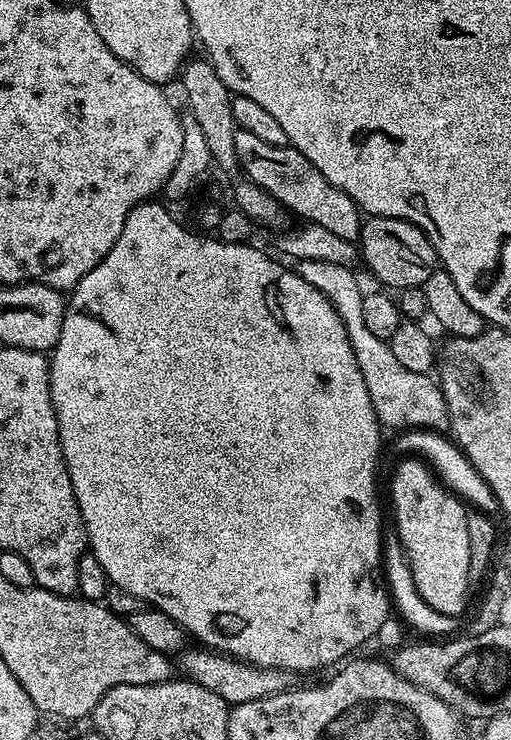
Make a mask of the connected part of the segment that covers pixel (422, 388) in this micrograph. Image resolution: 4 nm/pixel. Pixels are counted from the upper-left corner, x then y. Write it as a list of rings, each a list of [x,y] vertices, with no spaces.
[[[382,350],[378,356],[368,358],[374,362],[358,362],[358,370],[362,370],[362,382],[366,382],[366,390],[370,390],[370,402],[376,411],[376,418],[381,425],[388,424],[395,430],[444,430],[448,427],[448,411],[444,395],[439,383],[429,374],[414,374],[414,370],[406,370],[394,358],[394,350]]]

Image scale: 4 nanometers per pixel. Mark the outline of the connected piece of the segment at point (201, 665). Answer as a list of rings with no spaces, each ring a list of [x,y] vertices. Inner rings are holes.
[[[185,646],[178,653],[178,668],[187,679],[193,680],[198,686],[206,686],[218,694],[229,706],[235,706],[242,702],[254,702],[258,698],[273,696],[279,692],[287,692],[293,687],[294,676],[291,672],[284,672],[280,668],[259,668],[257,664],[249,664],[247,661],[238,660],[234,656],[217,652],[203,646]]]

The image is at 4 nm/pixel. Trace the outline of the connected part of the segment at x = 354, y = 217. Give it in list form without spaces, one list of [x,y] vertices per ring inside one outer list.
[[[237,131],[234,136],[234,160],[245,172],[247,179],[266,190],[281,209],[293,212],[301,221],[326,226],[333,234],[348,241],[359,241],[362,213],[355,202],[338,186],[326,182],[322,178],[322,170],[310,162],[297,149],[291,146],[270,146],[270,142],[262,142],[262,138],[254,138],[254,134]]]

